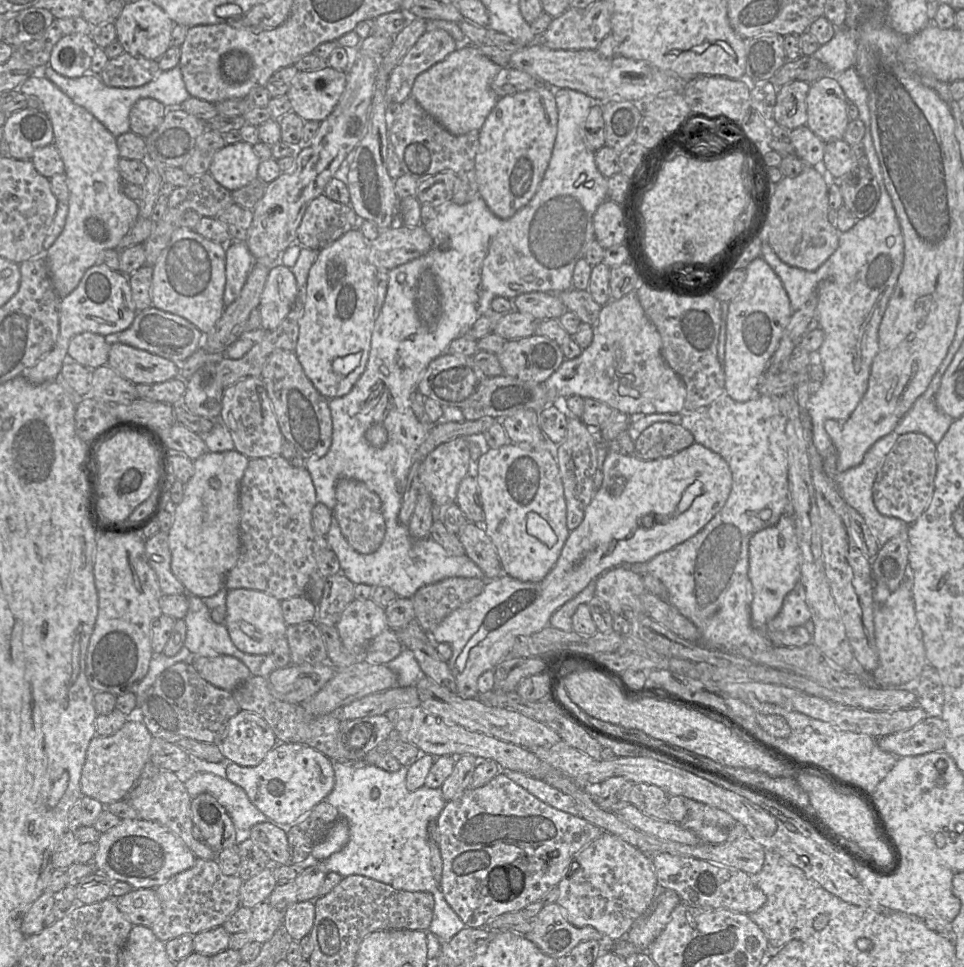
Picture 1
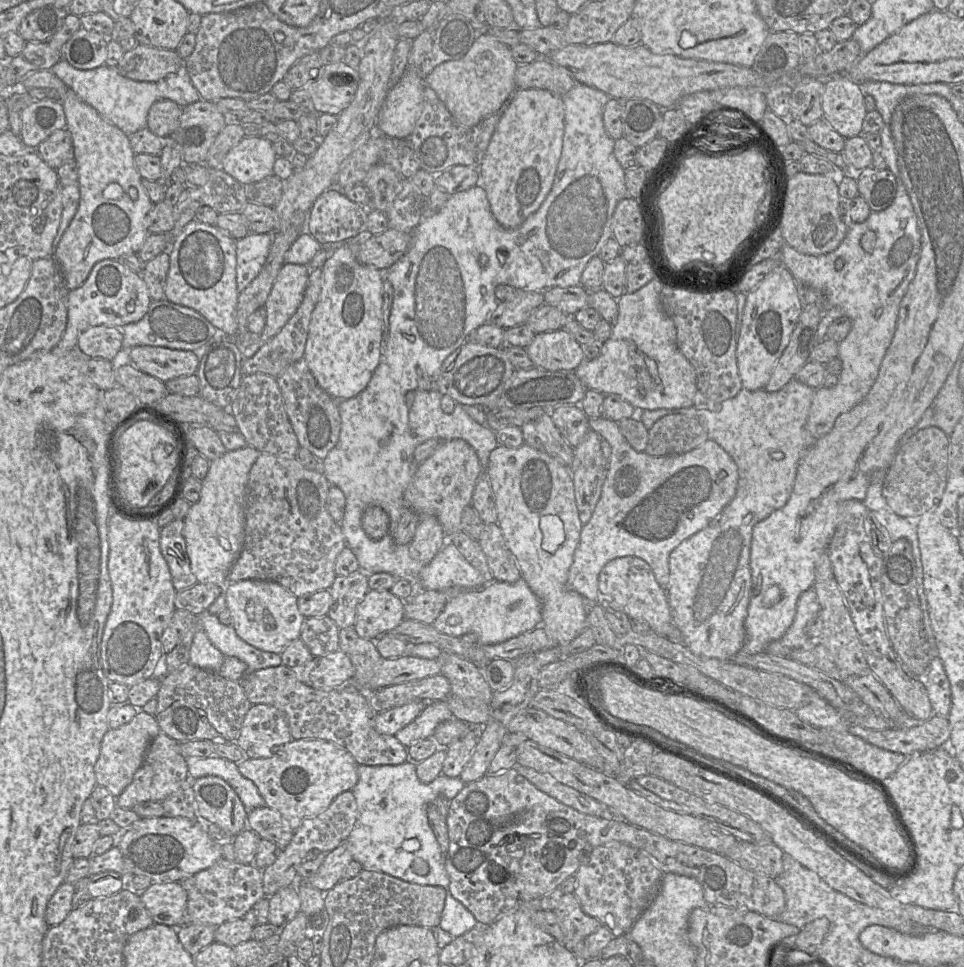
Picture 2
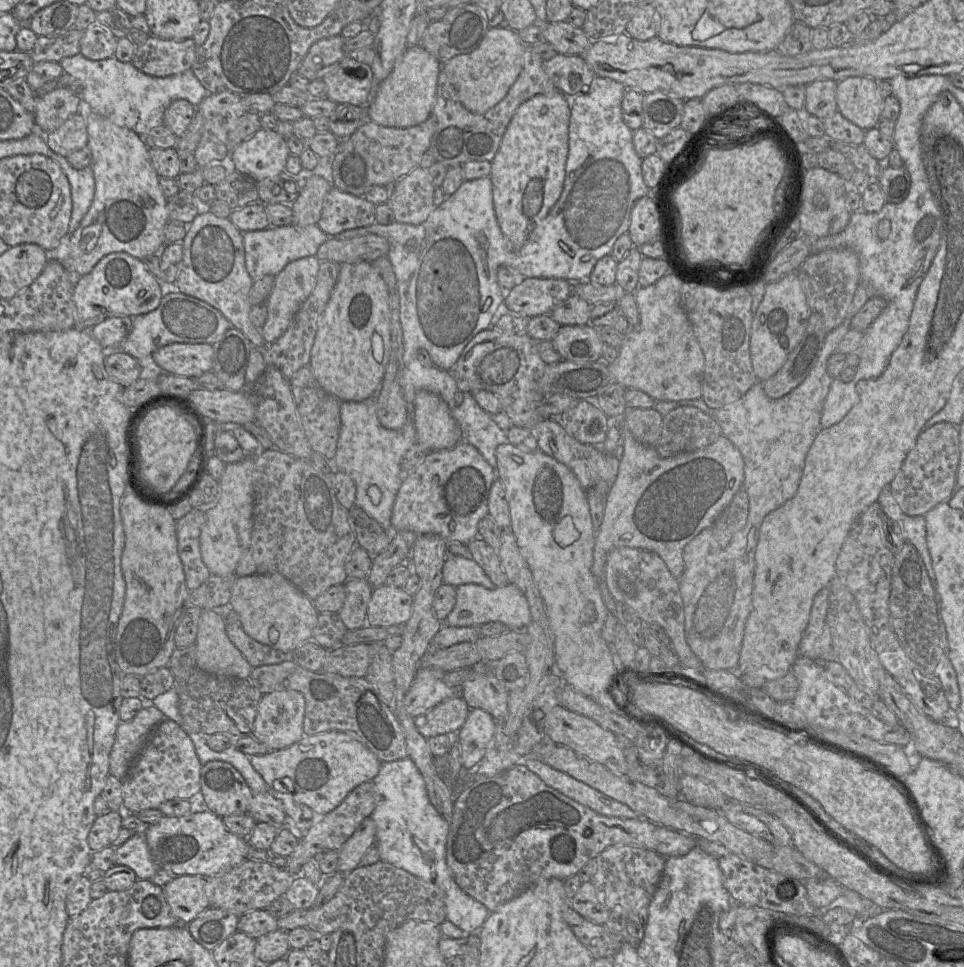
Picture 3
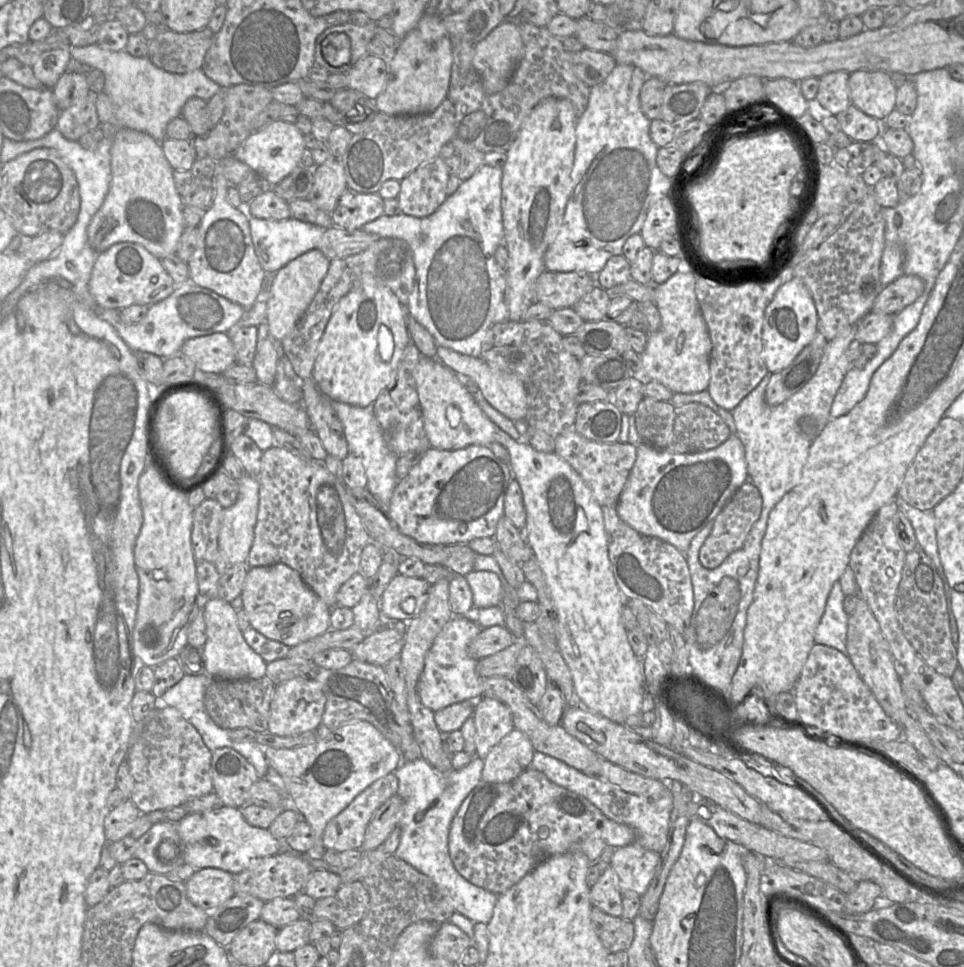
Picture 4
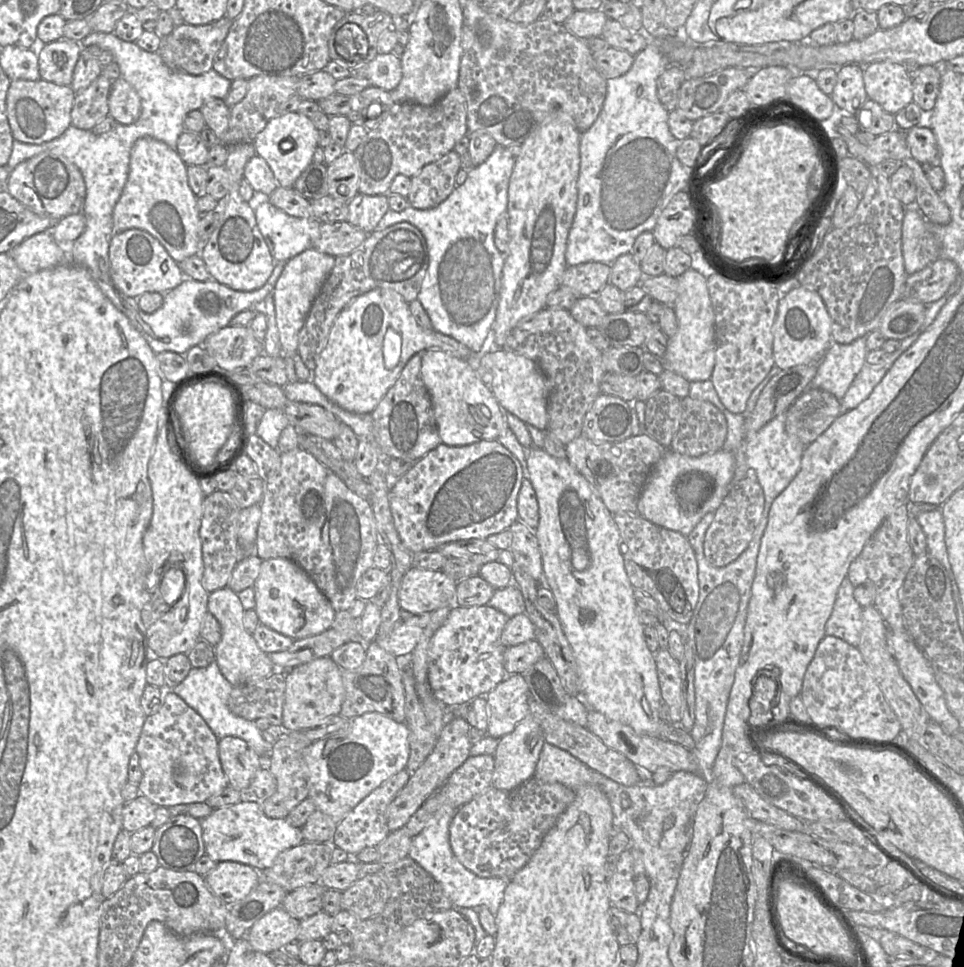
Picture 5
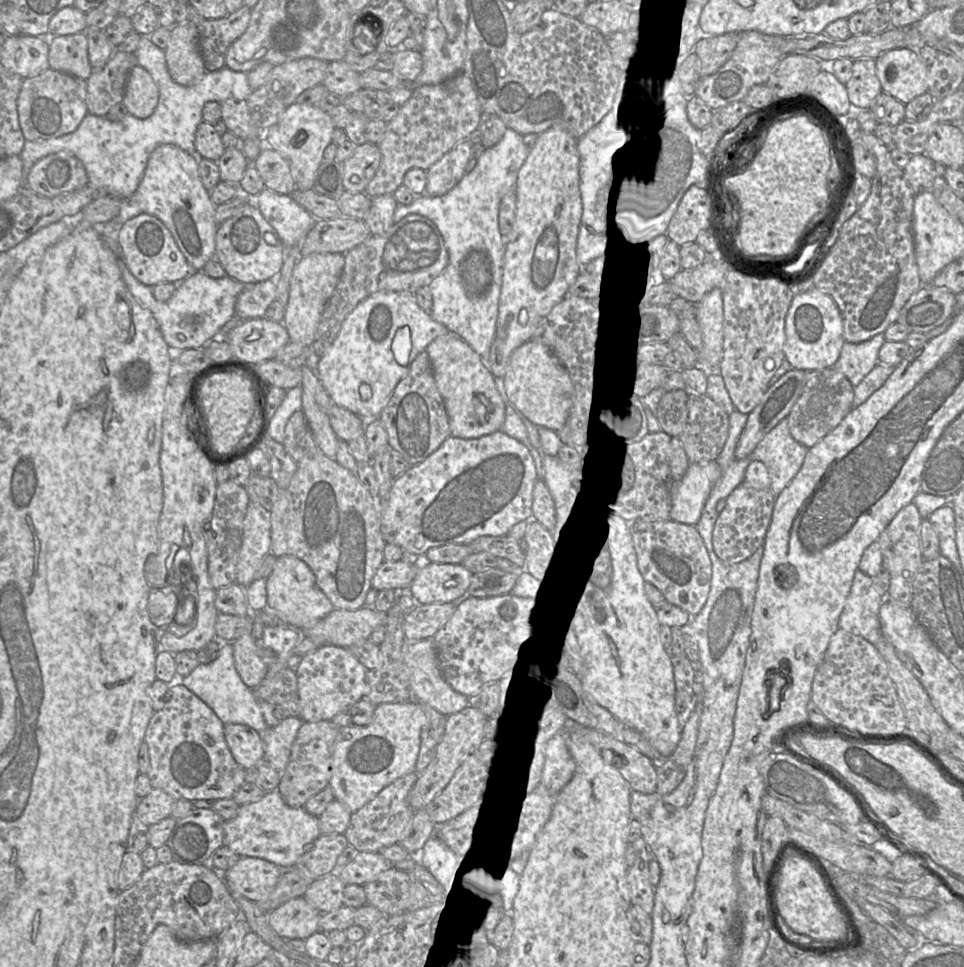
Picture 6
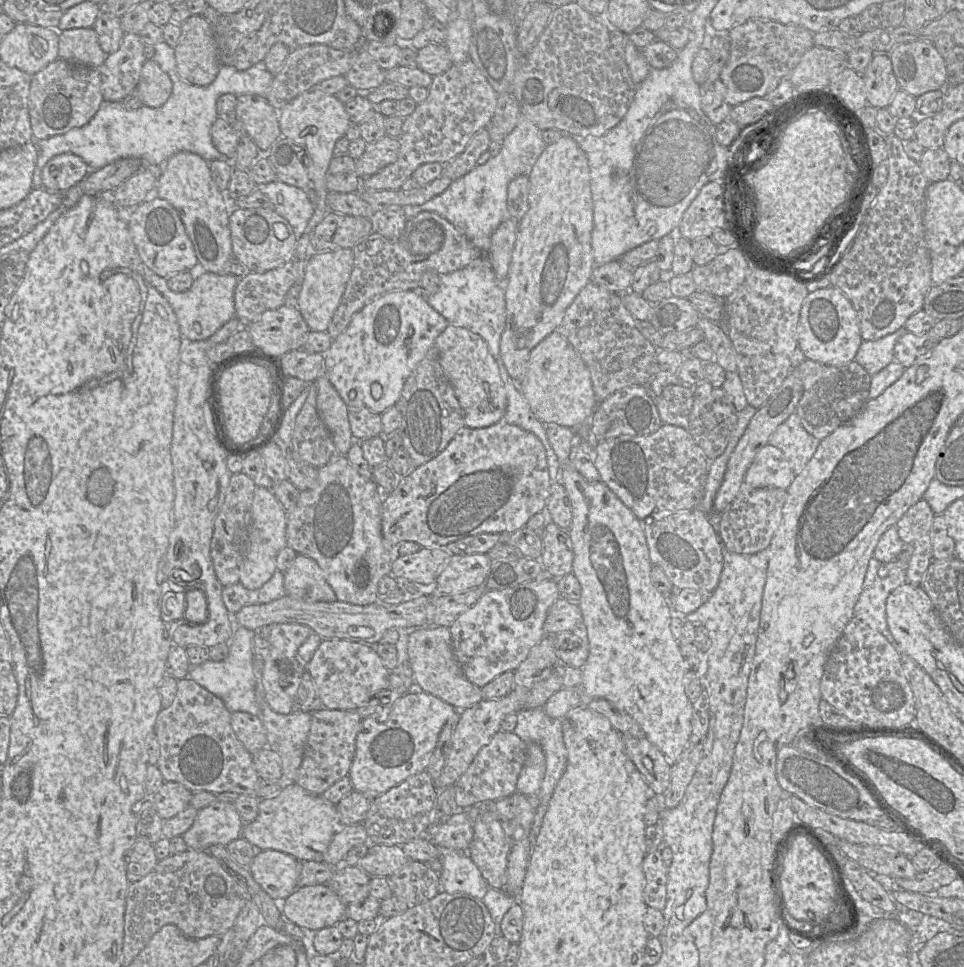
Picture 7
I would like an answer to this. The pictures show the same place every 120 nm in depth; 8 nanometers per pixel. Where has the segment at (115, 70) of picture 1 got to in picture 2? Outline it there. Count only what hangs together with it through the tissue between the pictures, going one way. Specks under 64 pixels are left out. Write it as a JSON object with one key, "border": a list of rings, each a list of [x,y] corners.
{"border":[[[137,45],[125,52],[119,61],[119,72],[132,80],[155,82],[185,65],[176,50],[157,48],[149,45]]]}

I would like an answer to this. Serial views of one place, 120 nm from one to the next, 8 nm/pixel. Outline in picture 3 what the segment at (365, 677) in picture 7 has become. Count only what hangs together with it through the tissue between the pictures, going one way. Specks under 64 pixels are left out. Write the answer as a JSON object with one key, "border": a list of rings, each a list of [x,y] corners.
{"border":[[[294,690],[275,691],[262,696],[254,720],[252,736],[271,751],[299,742],[305,735],[304,696]]]}

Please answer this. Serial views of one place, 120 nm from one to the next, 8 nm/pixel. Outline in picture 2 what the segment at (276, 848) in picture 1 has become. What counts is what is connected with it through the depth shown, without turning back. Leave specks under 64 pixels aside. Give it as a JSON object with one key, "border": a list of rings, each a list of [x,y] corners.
{"border":[[[268,806],[249,812],[247,828],[257,833],[261,839],[274,842],[283,850],[289,845],[294,834],[294,830],[282,815]]]}

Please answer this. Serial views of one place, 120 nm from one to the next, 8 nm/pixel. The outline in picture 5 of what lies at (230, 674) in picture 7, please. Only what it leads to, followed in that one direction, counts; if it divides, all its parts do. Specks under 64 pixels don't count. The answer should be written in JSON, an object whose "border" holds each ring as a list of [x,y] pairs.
{"border":[[[214,660],[204,668],[192,667],[181,683],[173,688],[165,689],[165,692],[172,691],[182,698],[205,720],[219,740],[226,736],[235,736],[243,739],[261,757],[270,753],[272,744],[262,737],[255,722],[239,717],[229,710],[228,699],[232,688],[233,685],[222,675],[217,662]]]}

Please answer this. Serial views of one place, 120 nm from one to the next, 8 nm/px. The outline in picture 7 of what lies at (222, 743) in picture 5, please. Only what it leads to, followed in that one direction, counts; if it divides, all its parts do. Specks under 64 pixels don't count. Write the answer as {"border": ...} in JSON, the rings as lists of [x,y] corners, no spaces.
{"border":[[[241,711],[233,712],[231,725],[238,740],[252,755],[267,746],[266,729],[258,716]]]}

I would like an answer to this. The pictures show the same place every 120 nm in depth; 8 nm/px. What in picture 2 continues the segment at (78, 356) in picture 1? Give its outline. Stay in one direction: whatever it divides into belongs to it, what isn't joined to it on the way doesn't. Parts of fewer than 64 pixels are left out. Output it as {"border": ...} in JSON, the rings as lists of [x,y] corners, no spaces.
{"border":[[[100,325],[83,331],[77,339],[76,349],[87,358],[112,361],[123,348],[122,343],[120,328]]]}

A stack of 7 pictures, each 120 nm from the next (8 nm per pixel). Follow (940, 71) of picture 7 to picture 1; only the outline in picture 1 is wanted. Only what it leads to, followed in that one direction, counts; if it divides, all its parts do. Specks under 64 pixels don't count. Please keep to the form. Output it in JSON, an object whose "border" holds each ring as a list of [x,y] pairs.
{"border":[[[834,77],[810,83],[806,126],[825,143],[843,139],[850,122],[847,97]]]}

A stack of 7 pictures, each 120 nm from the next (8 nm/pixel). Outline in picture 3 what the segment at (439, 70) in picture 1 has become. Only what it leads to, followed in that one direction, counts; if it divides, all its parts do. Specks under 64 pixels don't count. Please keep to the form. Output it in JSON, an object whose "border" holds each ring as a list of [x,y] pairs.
{"border":[[[508,27],[489,28],[476,49],[453,57],[441,71],[448,76],[459,102],[467,110],[483,114],[498,104],[517,80],[523,68],[524,45],[518,33]]]}

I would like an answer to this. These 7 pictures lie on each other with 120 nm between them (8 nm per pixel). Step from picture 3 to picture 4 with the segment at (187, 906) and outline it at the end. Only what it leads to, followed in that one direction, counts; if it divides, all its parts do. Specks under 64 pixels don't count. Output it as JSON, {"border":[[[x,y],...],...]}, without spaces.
{"border":[[[218,868],[197,869],[185,886],[190,902],[204,910],[213,910],[235,895],[233,874]]]}

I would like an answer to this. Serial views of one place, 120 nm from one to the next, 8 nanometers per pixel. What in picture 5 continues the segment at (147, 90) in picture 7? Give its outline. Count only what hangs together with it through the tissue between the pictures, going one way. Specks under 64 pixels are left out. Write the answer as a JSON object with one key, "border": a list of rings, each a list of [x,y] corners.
{"border":[[[122,77],[112,83],[108,107],[108,115],[123,125],[135,122],[141,114],[141,103],[137,92]]]}

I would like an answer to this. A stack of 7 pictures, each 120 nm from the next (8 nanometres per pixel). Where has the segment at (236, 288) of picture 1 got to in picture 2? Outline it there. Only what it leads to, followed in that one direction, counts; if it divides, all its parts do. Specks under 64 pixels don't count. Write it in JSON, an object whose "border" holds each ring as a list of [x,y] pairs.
{"border":[[[276,232],[253,234],[236,240],[236,283],[241,293],[257,277]]]}

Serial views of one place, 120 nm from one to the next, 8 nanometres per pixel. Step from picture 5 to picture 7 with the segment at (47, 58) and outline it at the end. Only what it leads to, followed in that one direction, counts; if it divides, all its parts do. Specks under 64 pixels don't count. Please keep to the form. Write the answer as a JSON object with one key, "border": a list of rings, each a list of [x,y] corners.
{"border":[[[92,27],[59,31],[58,54],[59,59],[91,68],[99,68],[108,57]]]}

